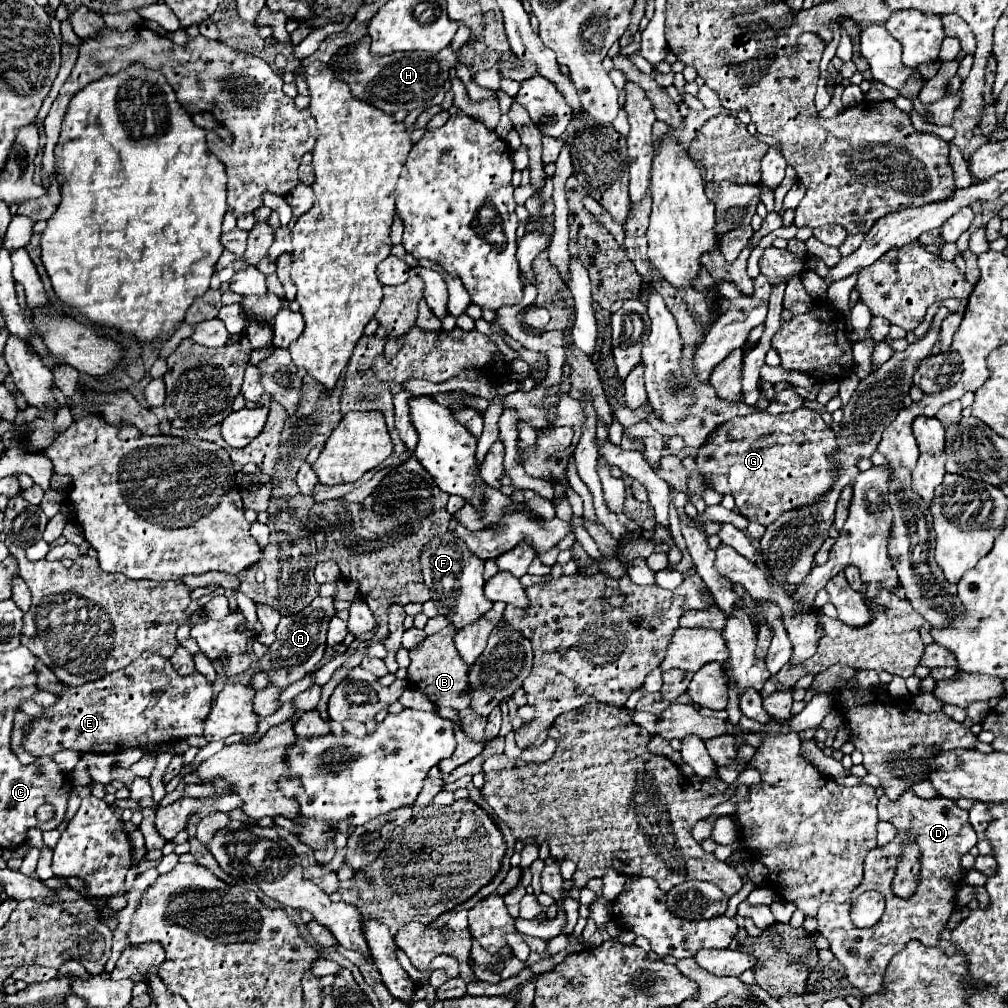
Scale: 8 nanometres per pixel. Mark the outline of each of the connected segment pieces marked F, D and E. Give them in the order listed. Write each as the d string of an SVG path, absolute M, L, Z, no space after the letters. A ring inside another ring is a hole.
M452 531L444 535L432 535L426 547L420 551L422 577L428 589L432 591L430 597L436 603L438 613L446 615L454 627L464 627L476 621L480 615L484 615L492 607L492 601L488 601L482 593L482 587L484 587L482 563L484 561L478 559L476 555L470 555L468 547Z
M906 791L902 793L896 801L888 799L886 795L880 797L878 801L878 815L882 821L890 821L896 829L898 829L898 835L882 849L872 849L868 855L866 855L866 861L864 861L864 881L860 883L858 889L852 891L852 897L858 897L860 893L864 891L880 891L886 899L886 909L884 909L884 915L882 919L870 927L870 929L856 929L848 917L848 911L850 911L850 901L846 903L824 903L820 909L818 909L818 933L822 933L828 941L830 941L830 951L836 955L836 959L844 965L846 969L846 975L848 975L848 981L858 987L864 995L872 995L876 991L882 991L882 975L884 975L884 969L888 967L890 959L902 951L906 947L906 943L910 939L918 939L920 943L924 945L934 945L938 943L938 935L940 931L946 927L946 921L950 917L950 913L954 911L956 907L956 891L958 891L958 885L962 885L962 879L958 877L958 871L960 871L960 857L964 853L968 853L974 845L976 845L976 831L970 827L970 821L968 821L968 811L962 811L956 807L954 801L950 799L944 799L944 797L936 797L936 799L922 799L918 795L914 795L912 791ZM908 833L914 833L916 835L916 847L920 847L920 875L918 875L918 887L916 887L916 893L910 897L910 899L902 899L898 895L894 895L890 891L890 883L894 879L894 871L898 867L898 855L902 853L902 847L904 847L904 839L908 837Z
M150 655L148 659L134 659L128 667L104 675L96 681L72 687L64 685L62 693L56 695L56 703L46 707L44 715L30 723L30 731L22 735L22 749L34 757L54 755L64 749L80 753L120 753L128 747L160 749L162 745L176 743L190 735L202 735L202 721L212 705L212 683L198 671L192 675L178 675L168 659Z

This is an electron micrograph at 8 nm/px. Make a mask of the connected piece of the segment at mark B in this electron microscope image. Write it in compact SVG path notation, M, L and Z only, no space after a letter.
M446 625L442 631L426 637L420 645L410 649L410 667L408 667L408 683L420 689L436 707L454 707L460 711L460 725L462 731L468 733L472 739L480 739L486 727L486 719L472 717L468 709L468 699L464 699L466 685L468 685L468 665L462 661L460 653L456 651L454 643L454 627Z

